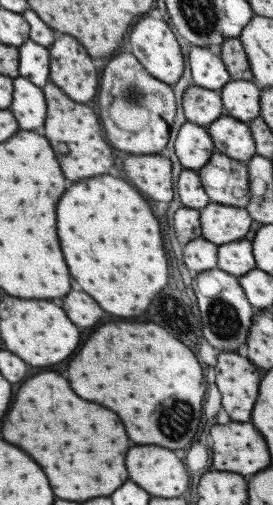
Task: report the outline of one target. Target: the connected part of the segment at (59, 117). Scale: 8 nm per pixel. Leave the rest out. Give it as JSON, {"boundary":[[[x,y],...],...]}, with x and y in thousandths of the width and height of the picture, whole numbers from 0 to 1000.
{"boundary":[[[183,158],[150,172],[150,178],[168,214],[161,273],[183,281],[198,297],[227,349],[249,356],[293,356],[381,345],[410,325],[410,305],[403,289],[381,281],[352,226],[330,214],[264,202]]]}

